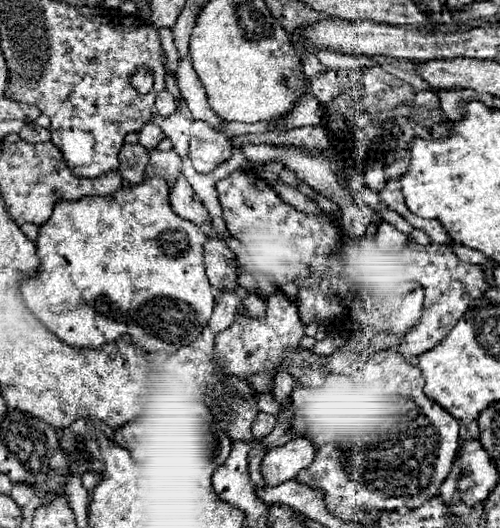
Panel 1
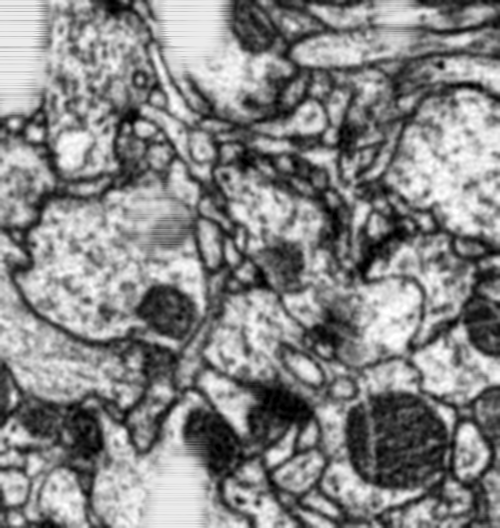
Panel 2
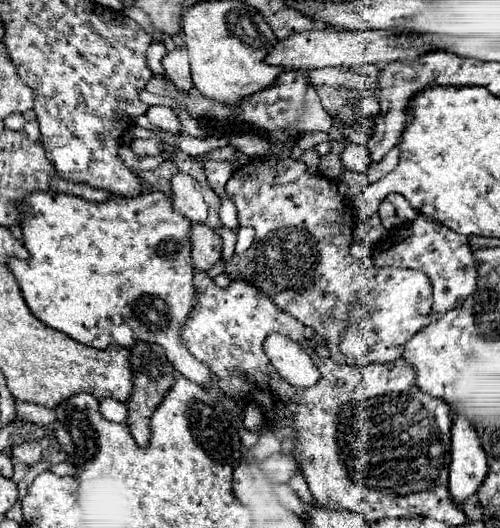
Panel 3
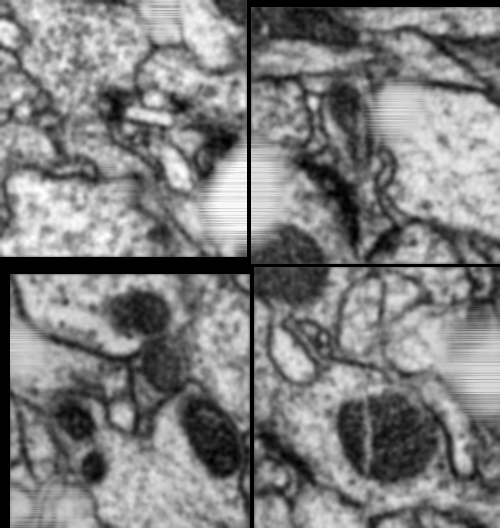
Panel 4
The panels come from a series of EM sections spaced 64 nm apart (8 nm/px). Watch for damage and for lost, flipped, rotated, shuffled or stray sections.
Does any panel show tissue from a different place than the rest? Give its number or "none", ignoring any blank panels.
none

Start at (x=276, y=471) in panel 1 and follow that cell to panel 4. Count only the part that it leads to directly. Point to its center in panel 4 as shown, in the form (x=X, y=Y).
(x=267, y=473)

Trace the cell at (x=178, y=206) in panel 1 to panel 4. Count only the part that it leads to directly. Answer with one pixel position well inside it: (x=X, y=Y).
(x=176, y=168)

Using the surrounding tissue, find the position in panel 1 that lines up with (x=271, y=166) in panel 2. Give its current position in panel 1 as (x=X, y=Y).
(x=277, y=170)

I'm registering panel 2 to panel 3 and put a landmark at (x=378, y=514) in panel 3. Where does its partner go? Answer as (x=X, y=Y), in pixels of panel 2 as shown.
(x=388, y=507)

